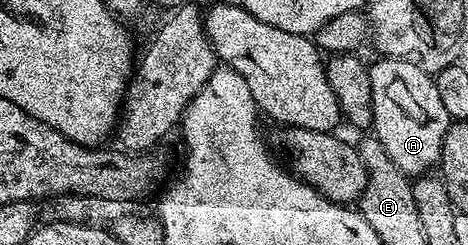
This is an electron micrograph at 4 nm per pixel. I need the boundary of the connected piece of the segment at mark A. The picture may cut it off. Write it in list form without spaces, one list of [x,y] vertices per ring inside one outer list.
[[[380,56],[375,60],[379,61],[369,65],[373,87],[373,136],[402,173],[430,174],[441,159],[441,143],[452,122],[449,111],[441,104],[441,95],[437,95],[435,78],[402,57]]]

